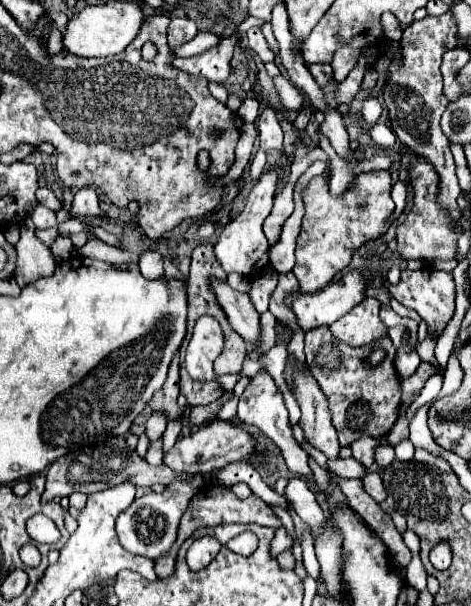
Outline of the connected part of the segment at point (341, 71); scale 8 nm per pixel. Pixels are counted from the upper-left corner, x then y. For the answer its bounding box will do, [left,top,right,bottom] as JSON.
[331,45,361,81]

